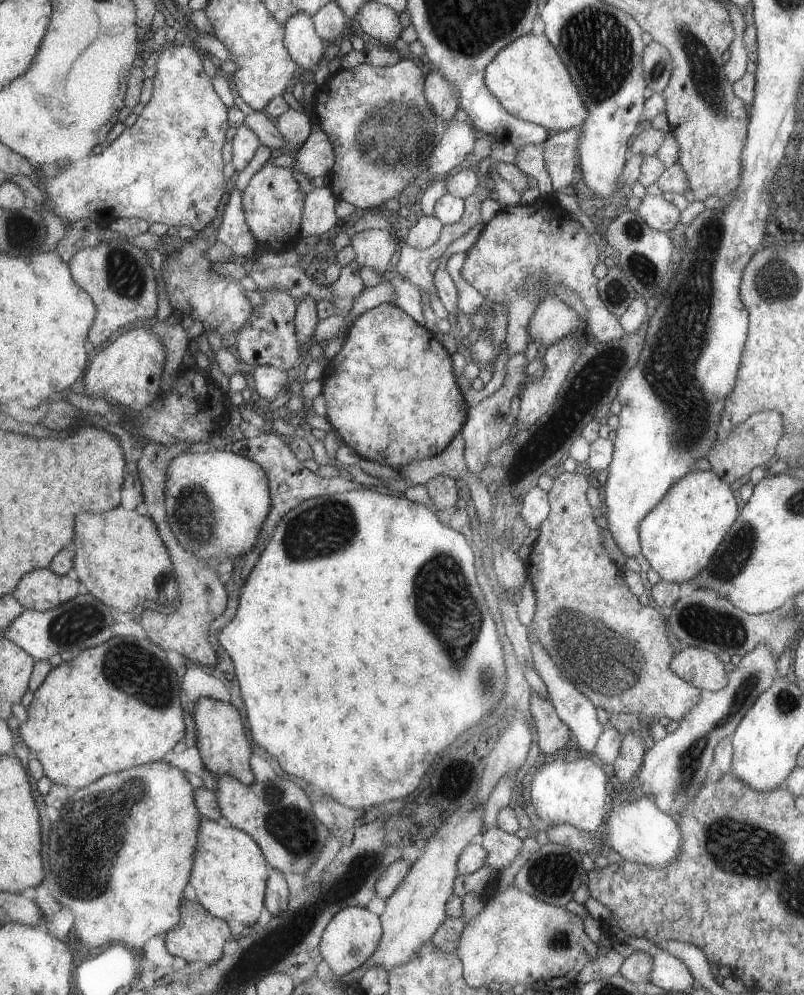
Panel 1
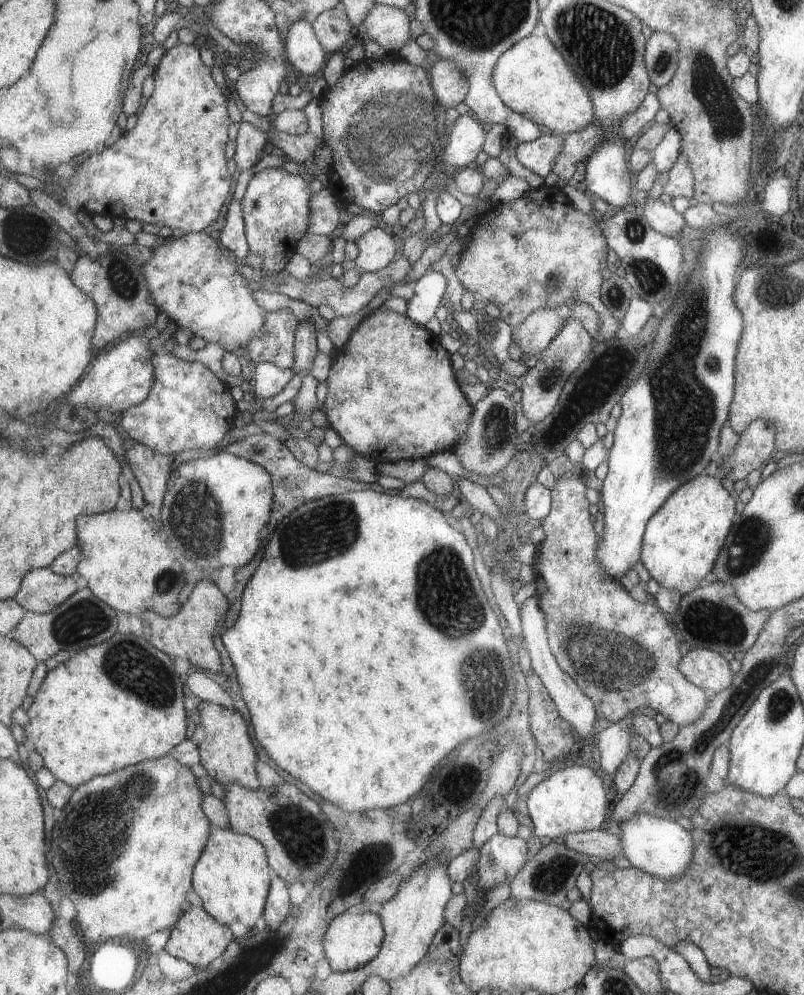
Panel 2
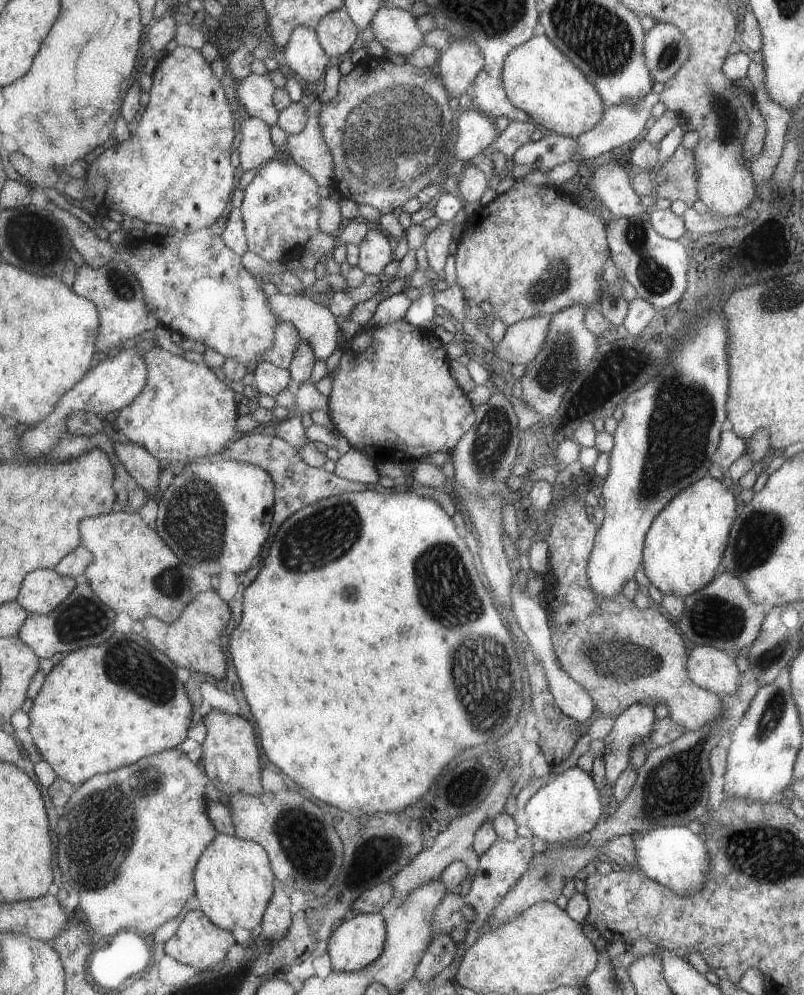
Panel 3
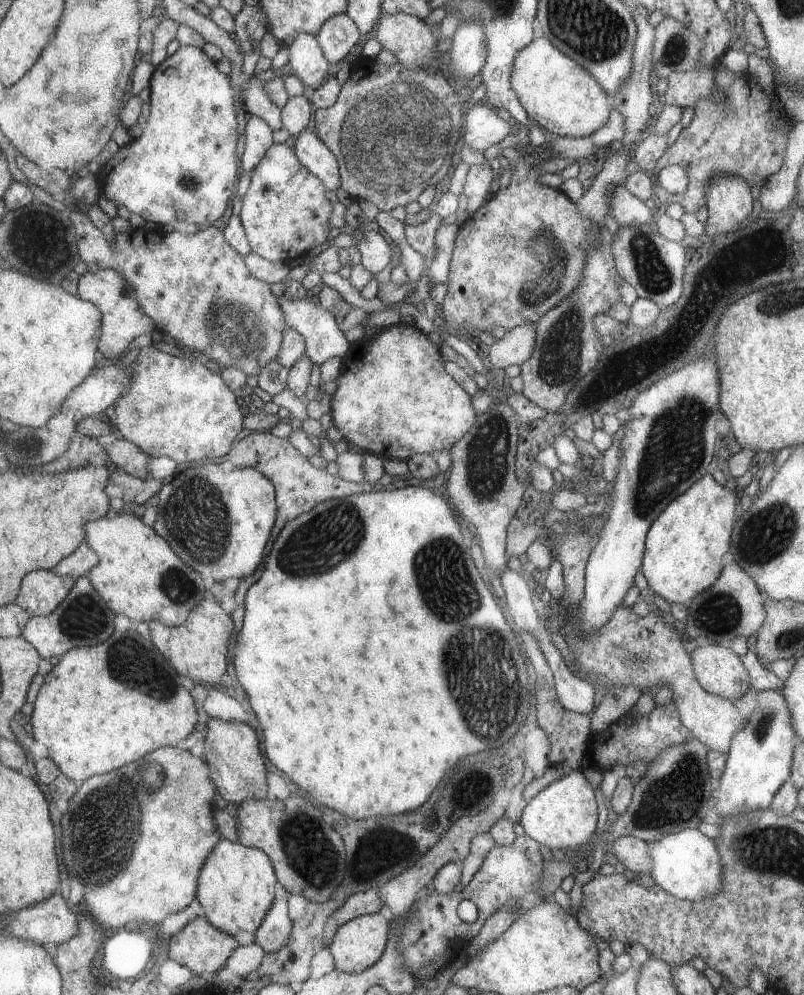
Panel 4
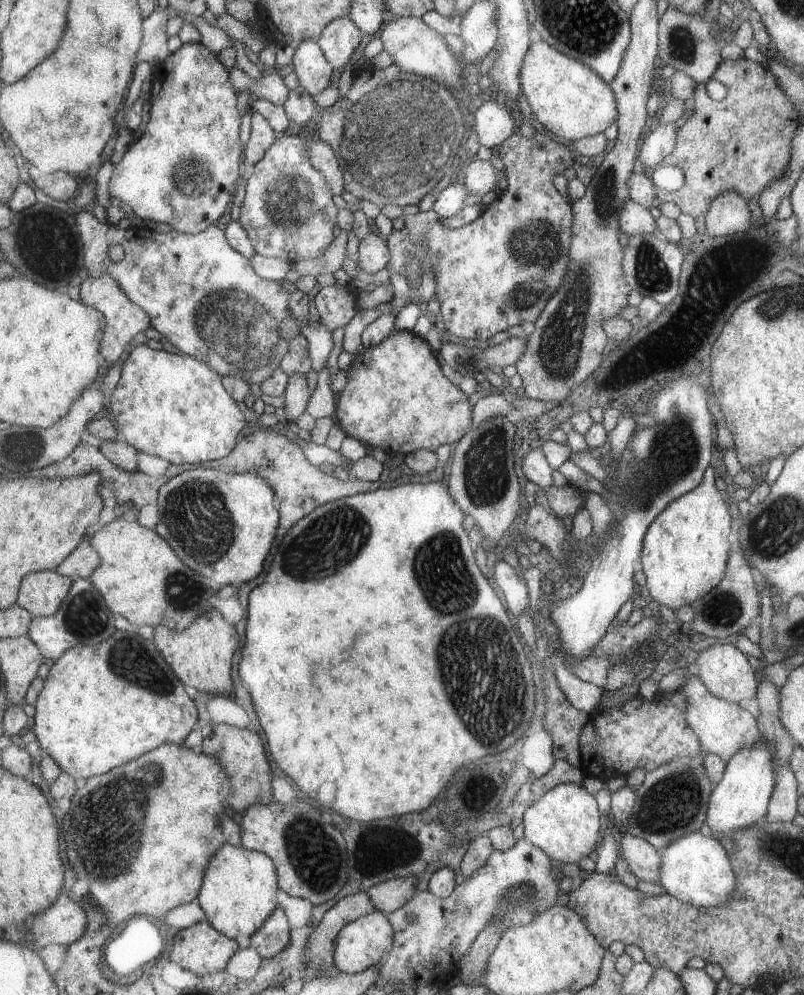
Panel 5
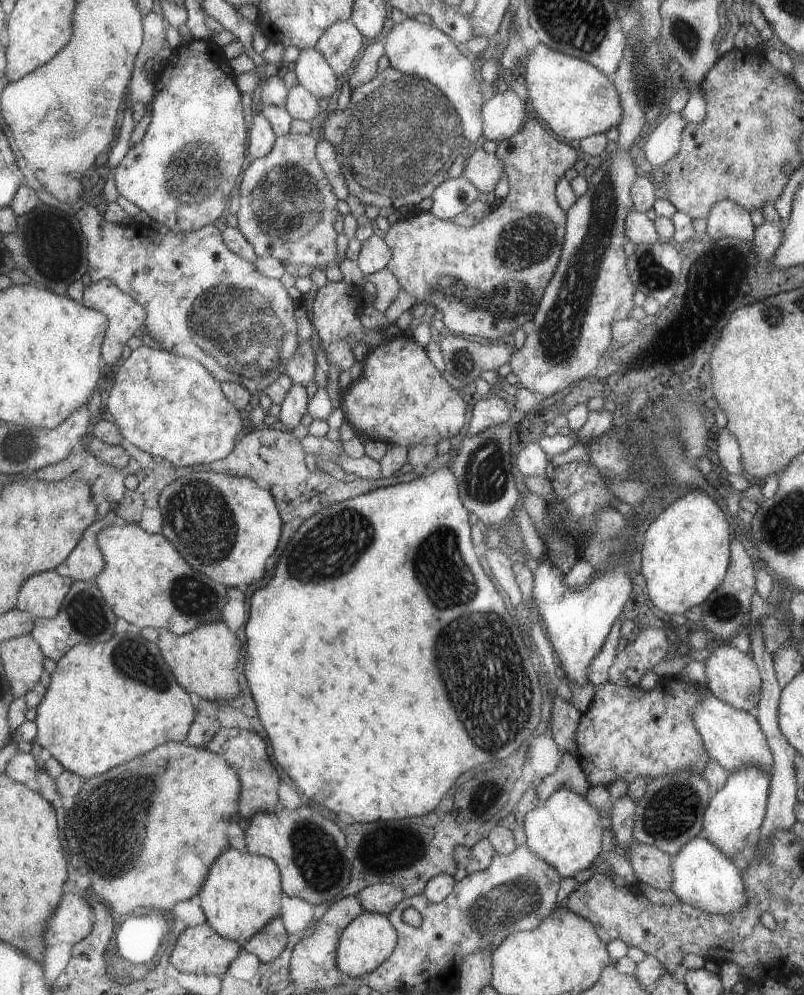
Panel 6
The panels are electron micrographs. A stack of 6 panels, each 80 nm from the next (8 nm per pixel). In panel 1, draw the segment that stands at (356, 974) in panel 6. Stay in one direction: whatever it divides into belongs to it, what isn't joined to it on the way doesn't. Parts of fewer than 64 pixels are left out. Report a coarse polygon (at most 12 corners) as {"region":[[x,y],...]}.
{"region":[[350,905],[321,936],[340,979],[371,959],[383,935],[375,914]]}

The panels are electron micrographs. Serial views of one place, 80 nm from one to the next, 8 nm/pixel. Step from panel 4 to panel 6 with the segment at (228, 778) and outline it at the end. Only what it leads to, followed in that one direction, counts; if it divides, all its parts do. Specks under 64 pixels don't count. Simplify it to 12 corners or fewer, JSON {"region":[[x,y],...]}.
{"region":[[219,727],[202,746],[240,779],[249,820],[275,806],[279,778],[257,733]]}

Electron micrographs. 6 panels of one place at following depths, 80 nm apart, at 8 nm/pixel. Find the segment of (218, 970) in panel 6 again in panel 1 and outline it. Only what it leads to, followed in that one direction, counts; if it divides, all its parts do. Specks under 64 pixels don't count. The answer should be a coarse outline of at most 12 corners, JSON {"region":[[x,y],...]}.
{"region":[[184,897],[164,933],[167,952],[210,965],[231,940],[229,926]]}

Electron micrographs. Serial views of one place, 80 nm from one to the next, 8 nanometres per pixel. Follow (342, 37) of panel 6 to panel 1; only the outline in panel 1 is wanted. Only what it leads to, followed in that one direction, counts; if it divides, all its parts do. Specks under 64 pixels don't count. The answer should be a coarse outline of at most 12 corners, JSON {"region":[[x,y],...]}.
{"region":[[334,1],[310,18],[317,36],[338,43],[349,20]]}

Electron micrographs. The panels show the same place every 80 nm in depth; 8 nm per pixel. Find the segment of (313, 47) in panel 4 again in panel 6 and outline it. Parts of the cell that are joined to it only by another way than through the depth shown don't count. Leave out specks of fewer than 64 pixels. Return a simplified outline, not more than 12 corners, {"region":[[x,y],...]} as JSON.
{"region":[[314,48],[300,49],[298,84],[316,99],[335,92],[335,73]]}

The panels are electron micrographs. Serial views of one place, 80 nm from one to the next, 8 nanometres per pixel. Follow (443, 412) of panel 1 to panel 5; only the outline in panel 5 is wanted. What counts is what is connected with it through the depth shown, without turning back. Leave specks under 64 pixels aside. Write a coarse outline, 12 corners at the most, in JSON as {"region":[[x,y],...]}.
{"region":[[425,340],[353,354],[339,426],[388,457],[453,444],[471,406]]}

